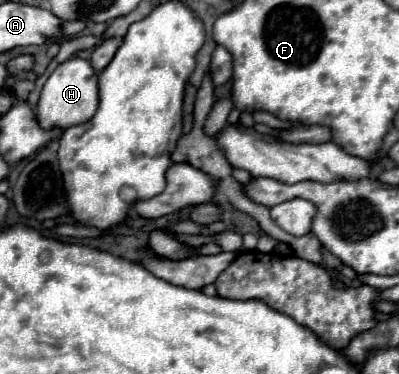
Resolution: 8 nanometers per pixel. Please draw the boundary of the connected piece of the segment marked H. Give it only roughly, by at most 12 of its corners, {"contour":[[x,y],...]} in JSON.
{"contour":[[70,58],[46,80],[36,106],[44,130],[88,122],[96,72]]}

